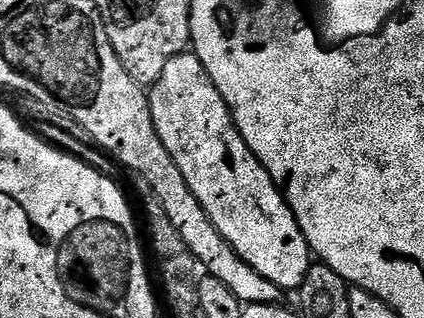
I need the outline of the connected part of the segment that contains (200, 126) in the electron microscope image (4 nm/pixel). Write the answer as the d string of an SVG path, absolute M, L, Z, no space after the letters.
M195 53L170 57L170 61L166 61L166 69L162 69L162 77L151 84L147 97L154 129L162 145L166 145L166 153L172 155L182 177L186 177L186 185L190 185L194 197L198 197L202 209L208 214L218 233L222 233L224 240L255 271L262 273L266 281L278 285L281 292L295 292L303 285L308 271L313 267L314 256L294 213L284 200L284 192L277 187L270 173L246 145L222 93L218 93L214 81L210 81L210 73L206 73L202 61L198 61Z

